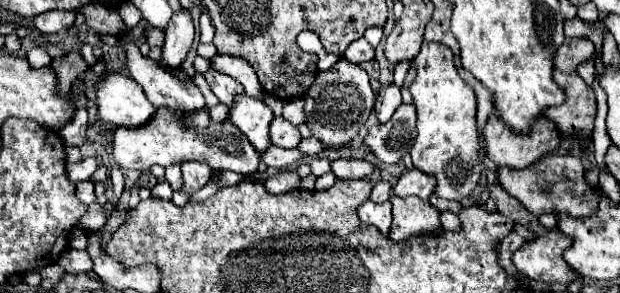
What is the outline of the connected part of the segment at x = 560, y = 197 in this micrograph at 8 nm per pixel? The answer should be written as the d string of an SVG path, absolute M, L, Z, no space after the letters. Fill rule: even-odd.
M552 154L522 170L500 166L498 168L498 184L502 186L502 190L506 190L512 198L516 198L526 210L530 210L536 216L548 214L548 212L566 212L570 216L588 216L588 214L594 214L598 208L596 192L592 188L588 188L586 180L584 180L582 160L576 156ZM538 176L544 176L544 180L550 180L548 192L542 192L544 180L538 180Z

